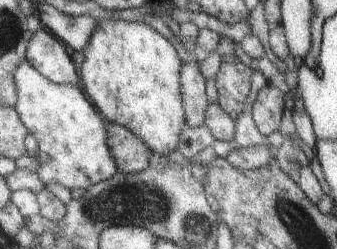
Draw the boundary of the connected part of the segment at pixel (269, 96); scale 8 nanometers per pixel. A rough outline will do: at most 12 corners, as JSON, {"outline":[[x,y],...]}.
{"outline":[[266,84],[251,109],[261,135],[279,130],[284,93]]}

